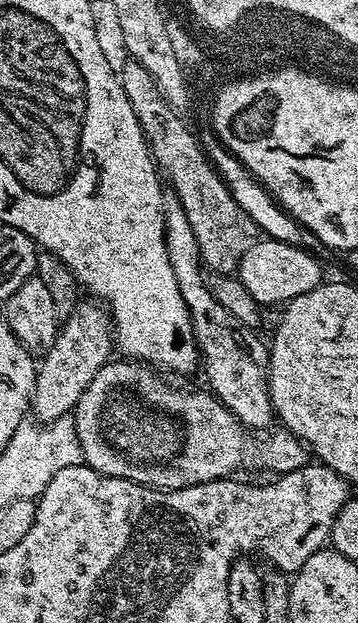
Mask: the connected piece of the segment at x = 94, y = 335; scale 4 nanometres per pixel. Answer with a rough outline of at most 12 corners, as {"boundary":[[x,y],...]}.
{"boundary":[[80,299],[41,354],[30,397],[42,423],[71,416],[111,360],[105,304]]}

